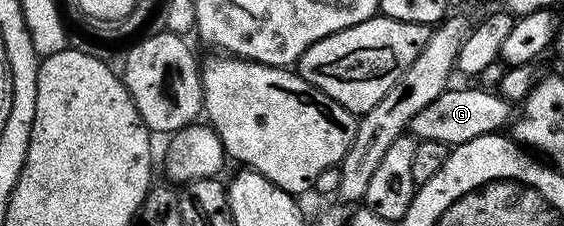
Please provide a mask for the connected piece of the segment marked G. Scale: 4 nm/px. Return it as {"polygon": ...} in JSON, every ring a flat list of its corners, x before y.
{"polygon":[[448,87,433,99,433,103,429,103,429,107,425,107,425,111,417,111,417,115,413,115,409,133,419,141,436,140,448,147,464,145,469,139,500,132,504,128,502,125,506,126,512,120,511,109,512,102,500,97,498,92]]}

